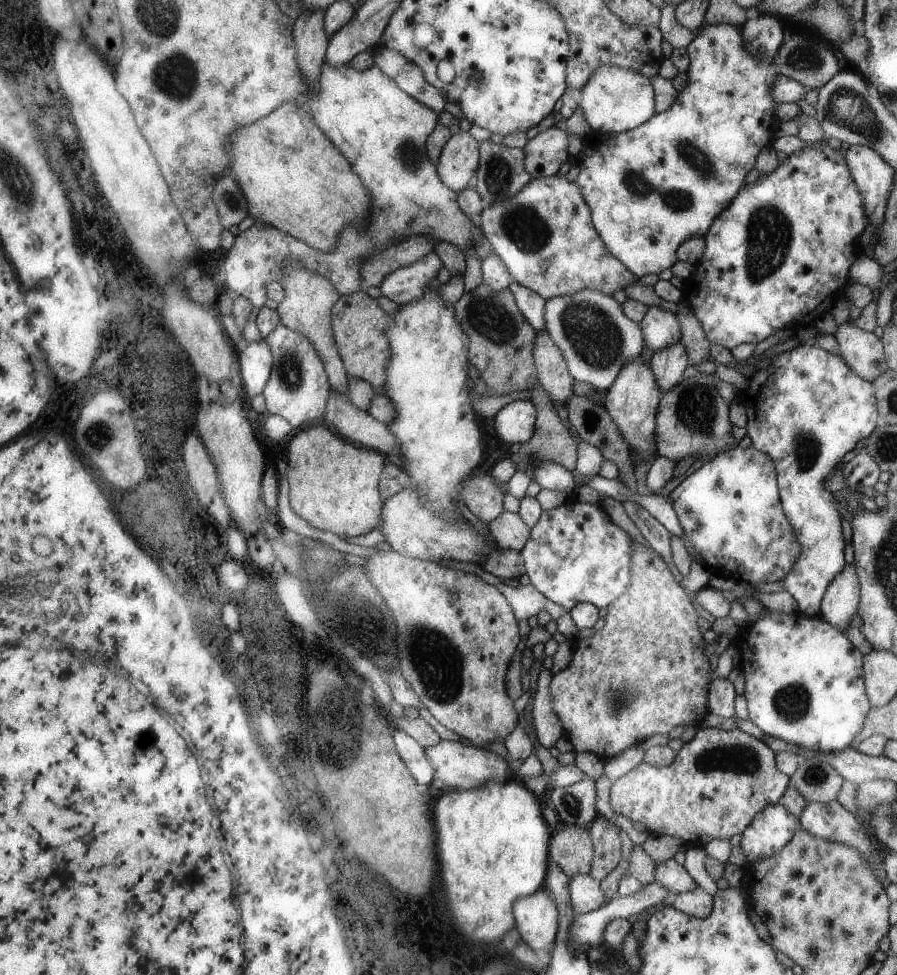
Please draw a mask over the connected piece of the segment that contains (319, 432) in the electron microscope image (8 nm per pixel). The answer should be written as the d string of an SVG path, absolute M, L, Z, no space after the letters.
M320 425L306 427L288 442L290 504L310 526L333 532L340 538L354 538L379 529L384 504L378 494L384 456L374 449L358 448Z

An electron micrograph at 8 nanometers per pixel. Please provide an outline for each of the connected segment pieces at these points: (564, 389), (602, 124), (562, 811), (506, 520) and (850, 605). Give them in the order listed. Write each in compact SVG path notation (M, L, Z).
M546 329L537 333L534 360L537 360L539 383L563 412L567 400L573 395L573 376L563 352Z
M606 65L597 68L593 72L588 84L578 90L577 106L582 108L582 114L586 122L590 124L593 131L605 134L615 134L618 136L621 132L626 132L649 121L656 114L654 109L655 90L653 89L651 79L636 69L619 67L618 65Z
M585 776L580 782L568 787L551 790L550 800L562 825L588 828L598 816L595 805L595 780Z
M506 510L487 525L497 546L511 551L520 552L528 542L531 533L531 528L518 513Z
M846 563L824 593L820 617L843 632L849 626L852 616L857 614L860 591L855 563Z

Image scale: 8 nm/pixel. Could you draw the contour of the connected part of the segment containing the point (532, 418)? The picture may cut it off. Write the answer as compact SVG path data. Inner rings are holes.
M530 399L514 400L503 406L495 416L497 436L504 442L528 442L535 433L537 412Z

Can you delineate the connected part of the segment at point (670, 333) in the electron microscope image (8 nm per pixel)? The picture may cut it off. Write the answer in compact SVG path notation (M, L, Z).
M659 306L647 307L639 325L645 342L654 353L681 340L681 326L677 314Z

